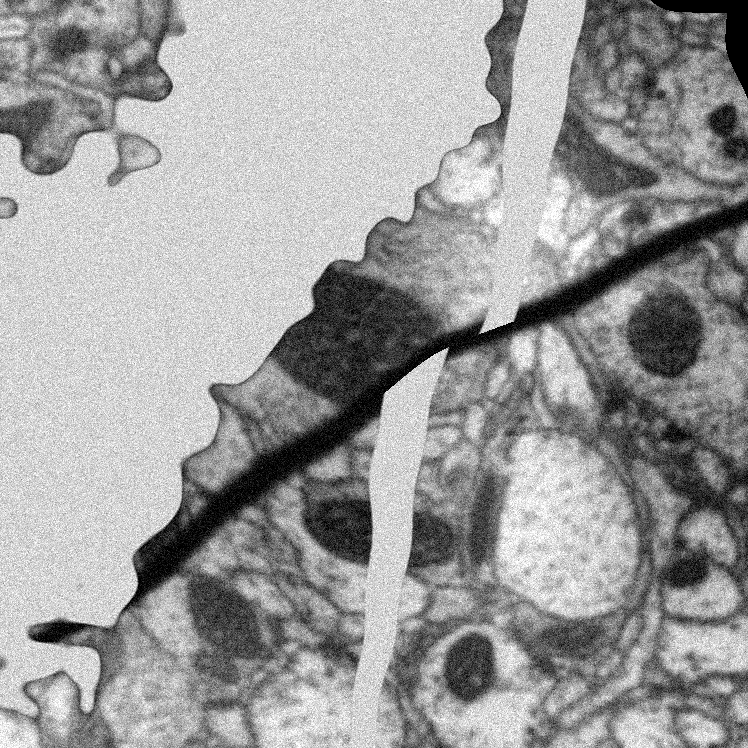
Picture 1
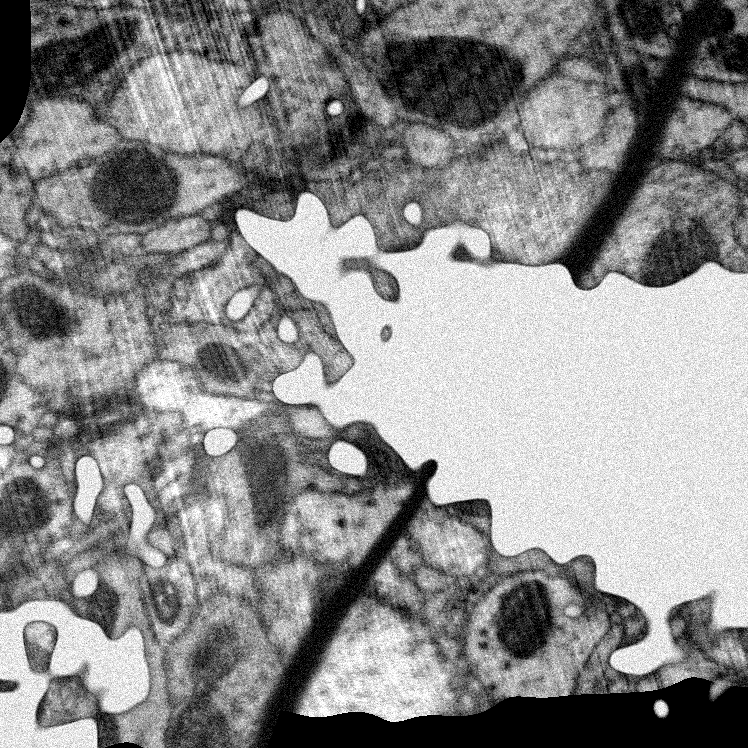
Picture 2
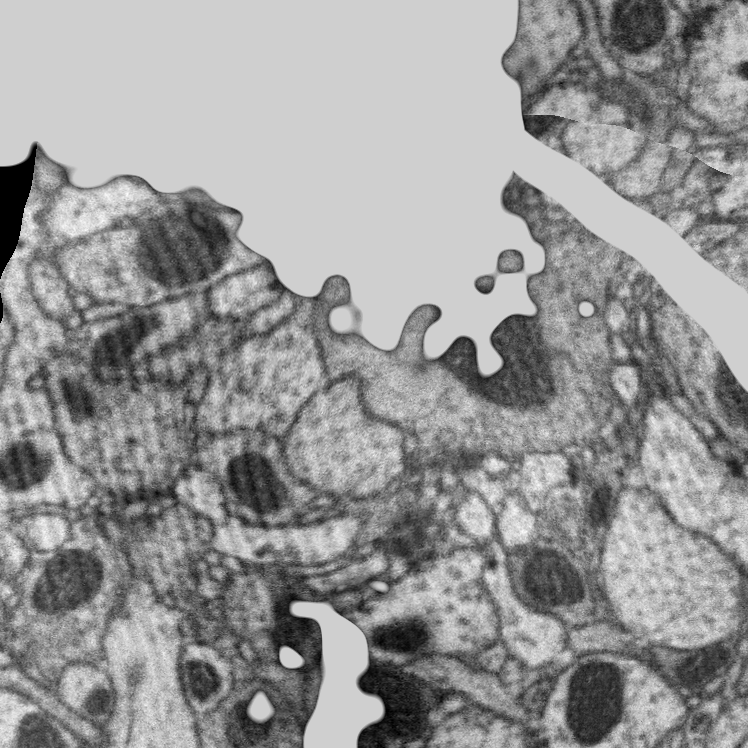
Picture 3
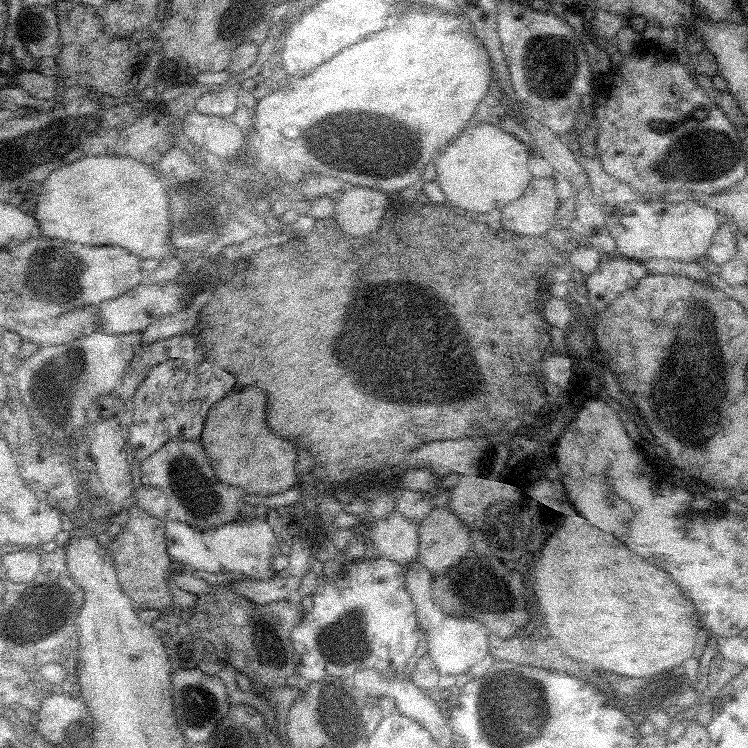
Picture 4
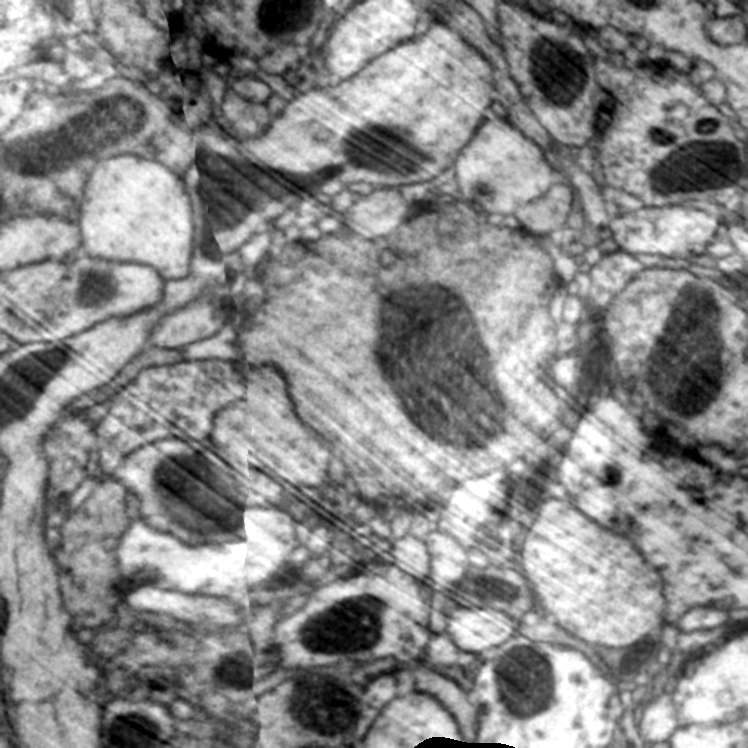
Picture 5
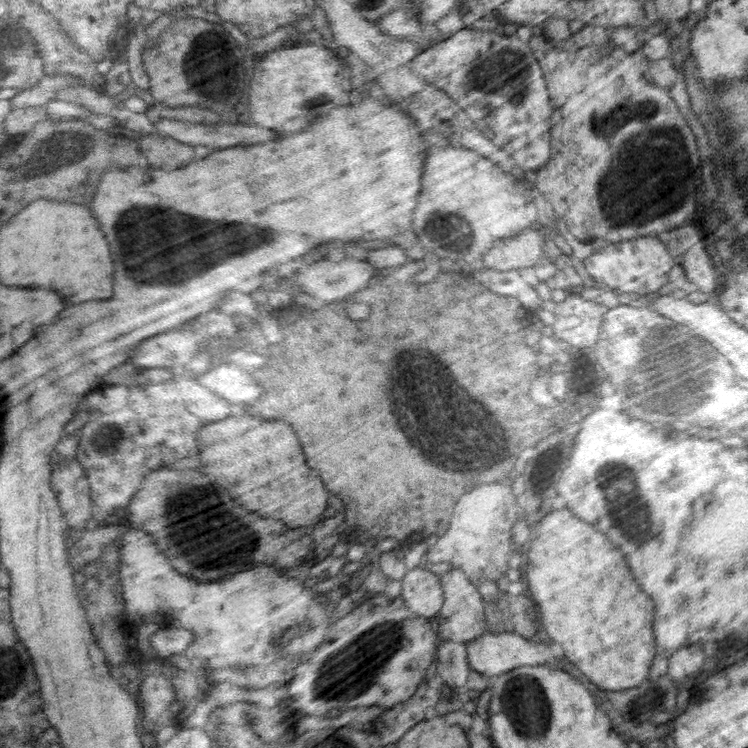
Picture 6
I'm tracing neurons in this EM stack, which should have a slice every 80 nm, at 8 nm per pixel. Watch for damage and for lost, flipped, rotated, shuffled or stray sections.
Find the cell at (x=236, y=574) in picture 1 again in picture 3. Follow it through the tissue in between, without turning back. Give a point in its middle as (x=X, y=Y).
(x=446, y=674)

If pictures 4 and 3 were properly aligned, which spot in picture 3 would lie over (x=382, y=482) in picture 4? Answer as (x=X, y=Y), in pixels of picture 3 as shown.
(x=467, y=469)

